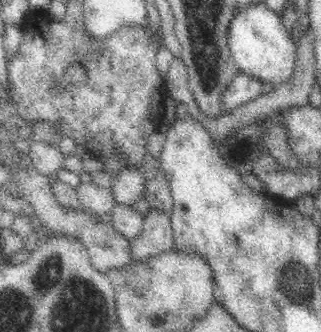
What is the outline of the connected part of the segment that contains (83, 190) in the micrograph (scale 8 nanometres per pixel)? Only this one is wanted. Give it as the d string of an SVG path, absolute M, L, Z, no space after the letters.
M94 182L80 183L77 188L78 209L94 218L109 215L114 209L110 188L100 188Z

